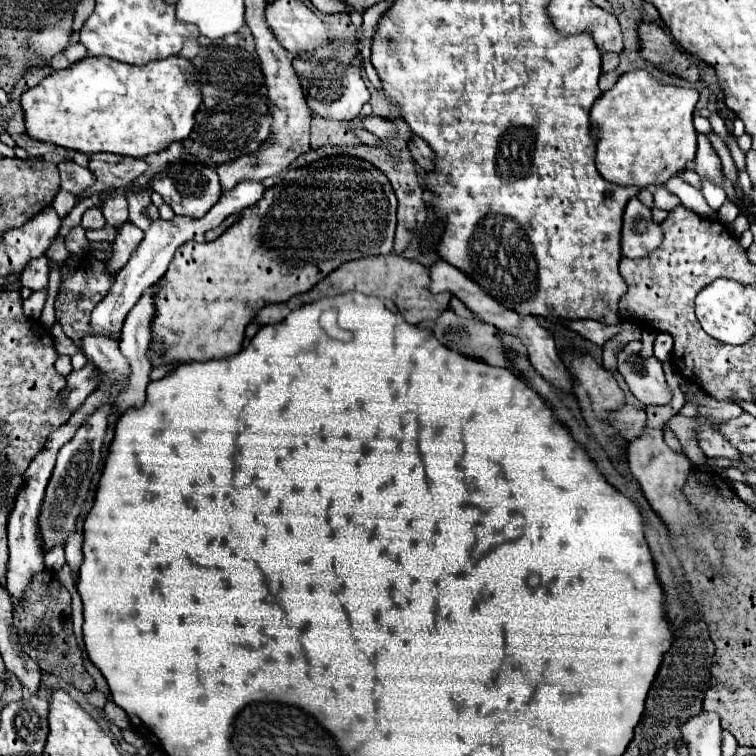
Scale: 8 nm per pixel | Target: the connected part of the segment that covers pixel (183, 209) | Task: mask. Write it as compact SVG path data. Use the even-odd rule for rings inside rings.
M176 161L168 165L162 173L158 173L152 179L152 189L162 195L162 199L174 209L176 215L186 215L196 219L204 217L222 195L222 187L220 187L216 171L204 167L198 161Z

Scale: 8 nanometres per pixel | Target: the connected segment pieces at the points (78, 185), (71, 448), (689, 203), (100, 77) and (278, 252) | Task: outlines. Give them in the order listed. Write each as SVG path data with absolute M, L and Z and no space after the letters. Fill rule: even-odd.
M74 161L58 163L58 169L62 177L62 189L70 191L72 195L82 195L96 183L96 175L88 167L80 167Z
M104 403L94 413L90 413L86 421L78 427L76 435L58 453L54 473L46 487L46 497L44 497L42 515L40 515L40 535L42 535L44 551L58 543L64 543L66 535L70 533L70 527L74 527L74 519L78 517L78 507L82 505L86 487L90 487L90 475L94 475L94 469L98 467L98 461L100 461L100 449L104 445L110 411L112 411L112 405Z
M680 177L668 179L664 187L666 187L670 193L674 193L674 195L682 201L682 205L684 205L686 209L694 211L694 213L700 215L700 217L710 217L712 209L710 209L708 203L704 201L704 195L700 193L700 189L684 183Z
M170 55L164 61L150 61L142 67L126 65L110 57L86 57L68 69L52 71L36 87L22 93L26 129L34 139L82 151L82 153L116 153L128 157L146 157L158 153L174 141L184 141L192 131L194 113L202 105L200 79L192 61Z
M324 157L308 167L302 167L300 173L290 173L288 181L282 181L270 189L266 189L266 195L254 205L248 207L246 211L242 211L242 217L236 225L232 225L224 235L220 235L216 241L210 243L196 243L196 241L188 241L184 243L166 275L156 283L156 295L154 295L154 307L156 313L152 317L152 341L156 337L160 337L160 353L154 359L154 365L180 365L180 363L194 363L194 361L210 361L210 359L226 359L236 355L242 349L242 341L244 341L244 331L248 327L248 323L254 321L254 317L258 315L258 311L270 303L280 303L290 299L296 293L304 293L310 291L318 281L322 281L330 271L334 271L336 267L342 265L342 251L344 251L344 263L352 261L352 259L362 259L368 255L386 255L392 251L392 241L394 241L394 227L396 227L396 195L390 187L390 181L380 175L380 171L376 167L372 167L370 163L356 159L356 157Z

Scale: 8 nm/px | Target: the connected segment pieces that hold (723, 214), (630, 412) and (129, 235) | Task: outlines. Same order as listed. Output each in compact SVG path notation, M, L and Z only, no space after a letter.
M728 199L725 201L725 203L717 212L720 219L725 224L732 223L736 219L736 217L739 215L739 213L740 213L739 208L735 204L730 202Z
M624 403L618 411L608 413L606 423L614 425L614 429L622 433L626 441L634 441L646 431L646 411L630 403Z
M130 221L122 225L120 233L116 235L114 239L114 245L112 245L112 259L108 261L106 265L106 271L110 275L114 275L114 271L118 271L118 267L122 267L122 263L126 263L126 259L130 257L130 251L134 251L134 247L142 241L142 231L138 227L134 227Z

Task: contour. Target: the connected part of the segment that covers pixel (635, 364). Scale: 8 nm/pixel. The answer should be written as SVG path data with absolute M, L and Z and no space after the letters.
M622 349L618 353L618 371L642 405L668 405L672 401L672 389L668 387L662 363L656 357L644 363L640 355L626 355Z

